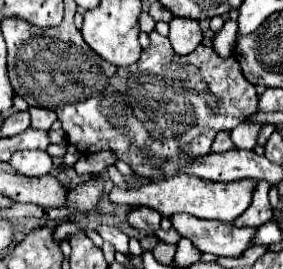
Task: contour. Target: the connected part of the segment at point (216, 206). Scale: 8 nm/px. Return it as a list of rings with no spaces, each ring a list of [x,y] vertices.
[[[178,174],[172,178],[166,178],[162,182],[150,182],[138,190],[118,190],[112,188],[108,194],[112,202],[116,204],[134,204],[134,206],[150,206],[152,210],[158,210],[162,216],[170,218],[174,214],[190,214],[196,218],[208,218],[208,220],[220,220],[220,222],[234,222],[252,200],[254,180],[238,180],[238,182],[206,182],[200,178],[190,178],[186,174]]]

